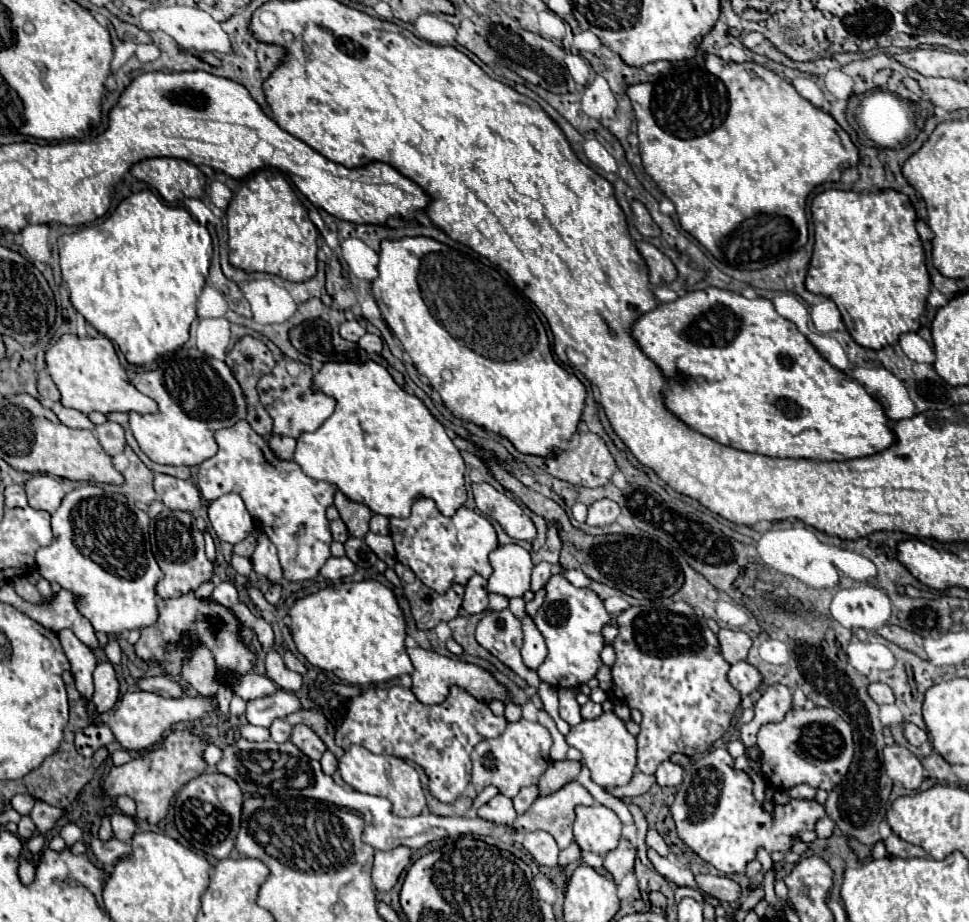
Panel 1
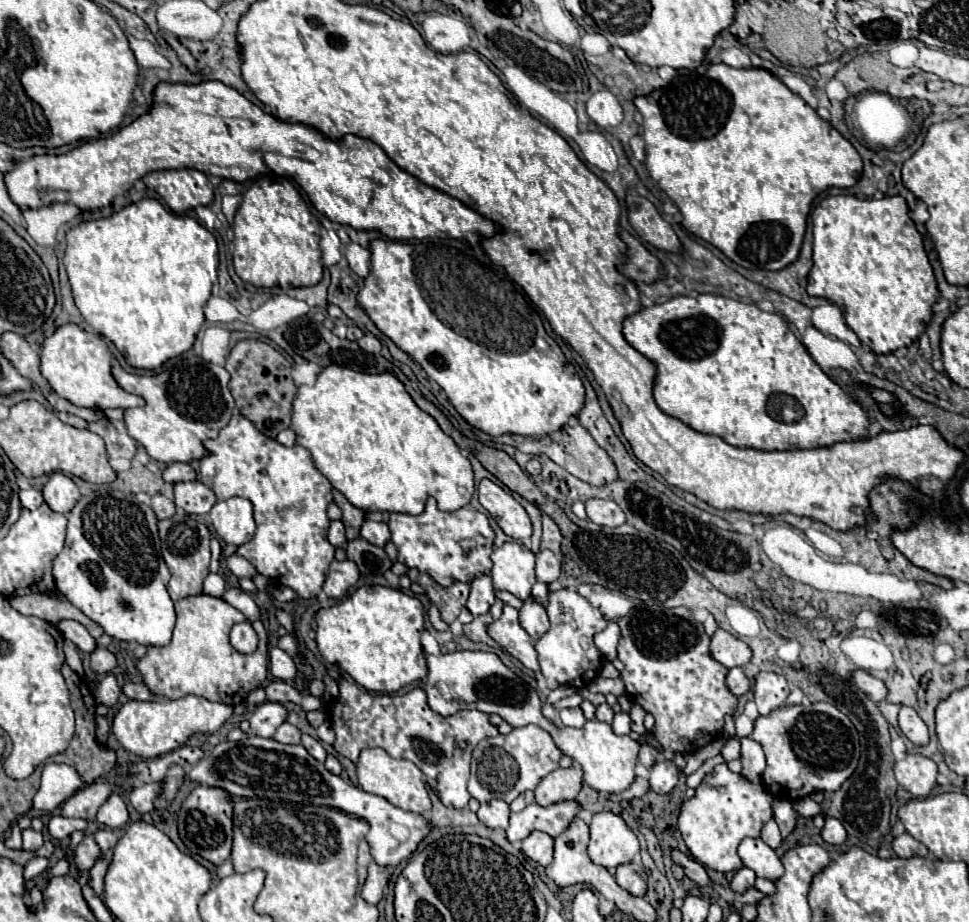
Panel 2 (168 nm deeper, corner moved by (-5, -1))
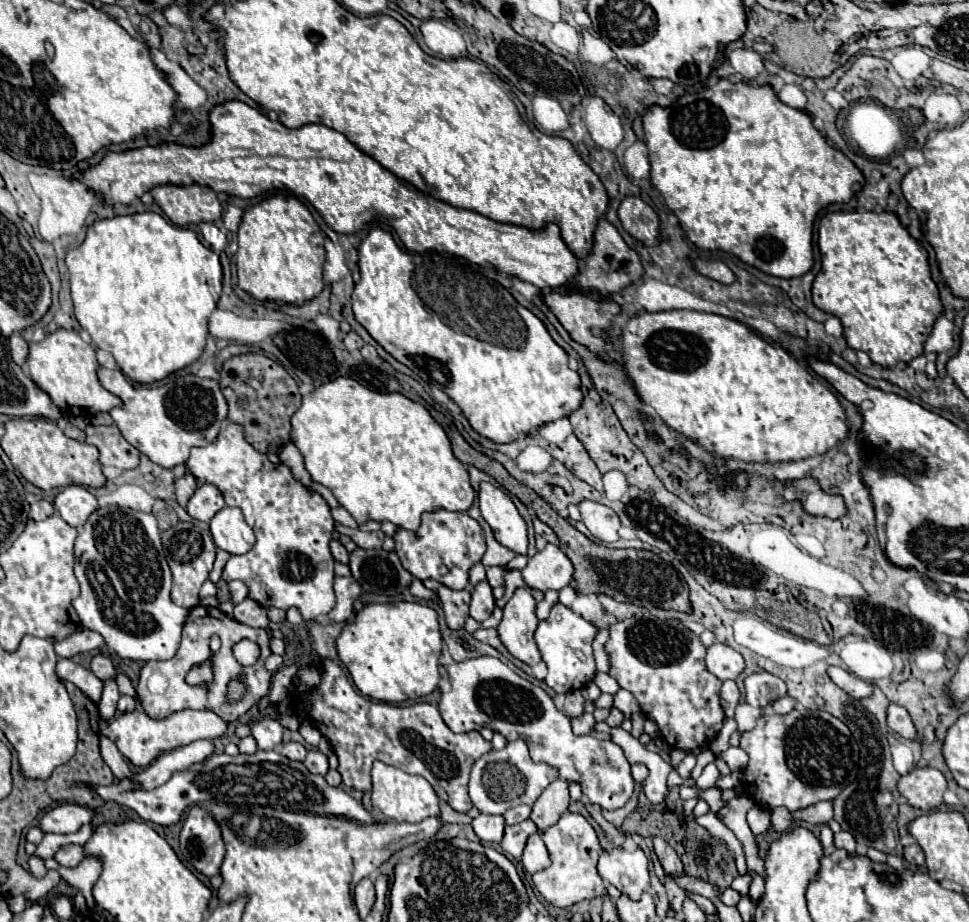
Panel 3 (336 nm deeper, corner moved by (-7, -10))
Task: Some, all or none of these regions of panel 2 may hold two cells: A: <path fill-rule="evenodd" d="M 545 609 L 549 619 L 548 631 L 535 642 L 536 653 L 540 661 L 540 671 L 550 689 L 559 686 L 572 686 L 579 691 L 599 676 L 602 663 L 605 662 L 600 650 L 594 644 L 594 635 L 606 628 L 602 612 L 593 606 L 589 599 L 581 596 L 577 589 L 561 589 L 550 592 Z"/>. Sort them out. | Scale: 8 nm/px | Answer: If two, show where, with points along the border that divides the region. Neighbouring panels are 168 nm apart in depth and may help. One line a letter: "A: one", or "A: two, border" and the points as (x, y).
A: one

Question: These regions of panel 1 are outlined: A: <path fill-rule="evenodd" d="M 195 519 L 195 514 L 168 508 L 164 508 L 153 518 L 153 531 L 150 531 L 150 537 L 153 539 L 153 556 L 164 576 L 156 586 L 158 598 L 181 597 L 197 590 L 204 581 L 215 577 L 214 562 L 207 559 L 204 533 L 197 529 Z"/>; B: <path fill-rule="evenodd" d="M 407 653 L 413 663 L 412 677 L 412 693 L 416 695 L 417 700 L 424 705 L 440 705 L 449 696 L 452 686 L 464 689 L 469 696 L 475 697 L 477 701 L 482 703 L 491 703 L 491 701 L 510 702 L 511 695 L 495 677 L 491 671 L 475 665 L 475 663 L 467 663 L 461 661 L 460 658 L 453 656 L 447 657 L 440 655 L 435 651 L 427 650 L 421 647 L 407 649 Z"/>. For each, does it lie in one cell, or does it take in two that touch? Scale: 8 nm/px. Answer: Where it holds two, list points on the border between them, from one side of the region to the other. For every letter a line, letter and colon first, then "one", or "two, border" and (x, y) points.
A: one
B: one

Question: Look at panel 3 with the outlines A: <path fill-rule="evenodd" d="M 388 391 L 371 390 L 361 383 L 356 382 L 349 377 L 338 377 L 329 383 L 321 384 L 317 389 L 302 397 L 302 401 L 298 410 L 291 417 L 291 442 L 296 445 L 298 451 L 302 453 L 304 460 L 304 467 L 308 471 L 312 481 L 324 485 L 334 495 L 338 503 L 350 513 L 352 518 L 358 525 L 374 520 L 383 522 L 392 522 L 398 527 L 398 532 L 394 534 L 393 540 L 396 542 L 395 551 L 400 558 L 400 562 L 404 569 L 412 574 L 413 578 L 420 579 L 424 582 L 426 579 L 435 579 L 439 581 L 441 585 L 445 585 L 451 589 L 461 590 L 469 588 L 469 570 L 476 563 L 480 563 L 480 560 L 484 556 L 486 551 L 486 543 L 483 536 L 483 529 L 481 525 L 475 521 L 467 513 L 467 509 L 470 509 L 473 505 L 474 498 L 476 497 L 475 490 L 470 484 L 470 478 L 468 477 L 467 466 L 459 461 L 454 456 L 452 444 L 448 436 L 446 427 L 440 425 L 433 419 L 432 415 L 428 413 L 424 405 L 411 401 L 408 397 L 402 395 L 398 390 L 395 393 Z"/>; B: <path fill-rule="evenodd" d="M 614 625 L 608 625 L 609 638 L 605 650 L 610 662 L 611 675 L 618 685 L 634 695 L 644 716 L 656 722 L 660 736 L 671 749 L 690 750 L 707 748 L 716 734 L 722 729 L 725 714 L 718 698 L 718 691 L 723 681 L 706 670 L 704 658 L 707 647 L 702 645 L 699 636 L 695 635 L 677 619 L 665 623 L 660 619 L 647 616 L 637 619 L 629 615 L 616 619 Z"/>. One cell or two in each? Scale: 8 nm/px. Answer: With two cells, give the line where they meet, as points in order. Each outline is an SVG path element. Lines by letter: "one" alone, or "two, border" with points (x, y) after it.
A: two, border (466, 512), (440, 508), (425, 512), (420, 517), (420, 523), (414, 529), (399, 528)
B: one

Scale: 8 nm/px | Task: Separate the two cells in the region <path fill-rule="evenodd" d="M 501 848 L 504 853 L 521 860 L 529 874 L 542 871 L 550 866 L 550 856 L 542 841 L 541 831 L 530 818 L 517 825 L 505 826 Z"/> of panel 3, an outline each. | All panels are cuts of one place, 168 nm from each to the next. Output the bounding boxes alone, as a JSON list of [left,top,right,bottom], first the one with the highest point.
[[500,818,541,861],[521,833,550,874]]

